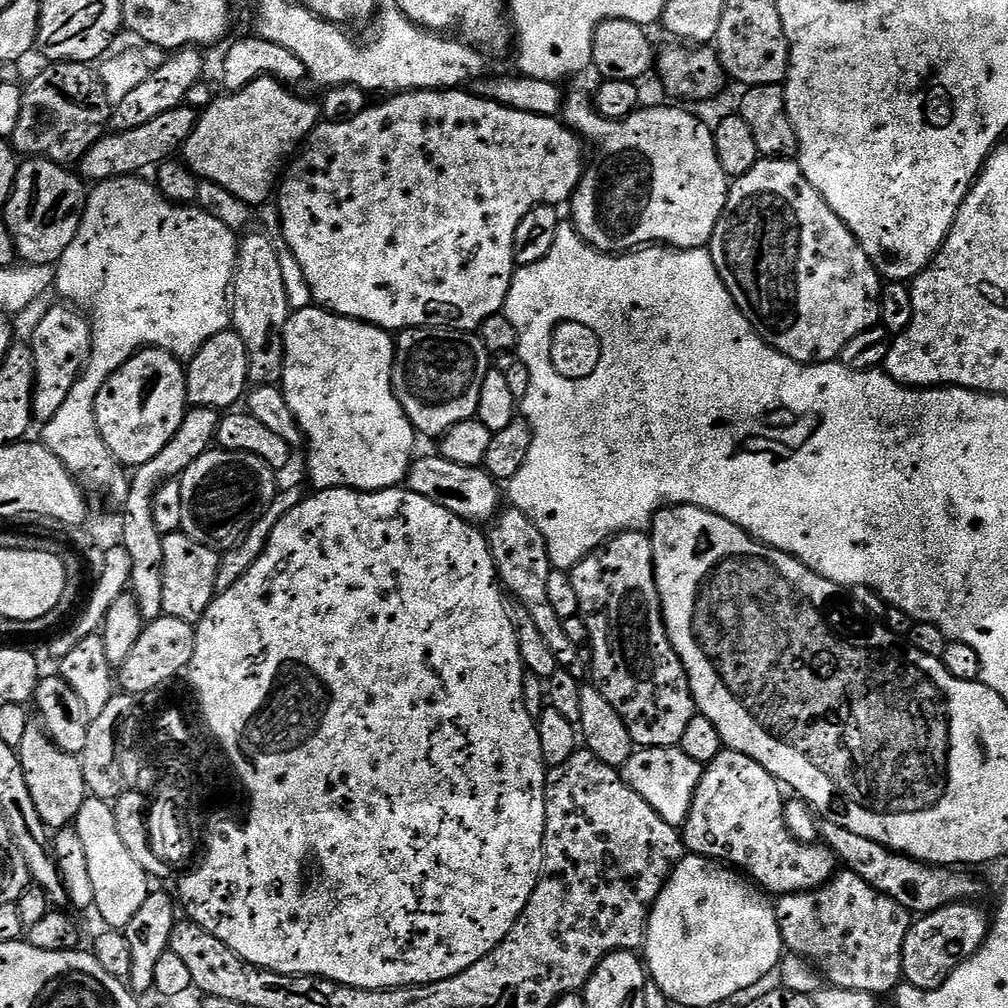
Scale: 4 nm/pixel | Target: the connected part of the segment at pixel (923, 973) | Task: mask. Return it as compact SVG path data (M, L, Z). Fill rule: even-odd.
M961 902L958 904L947 904L938 910L921 915L913 923L912 929L906 934L906 942L902 950L903 979L929 992L931 988L941 988L946 978L958 965L966 962L972 955L984 945L984 940L990 931L990 916L979 908L976 902Z

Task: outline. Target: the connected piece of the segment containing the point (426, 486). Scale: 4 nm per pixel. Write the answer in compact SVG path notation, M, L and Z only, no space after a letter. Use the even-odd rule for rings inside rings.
M439 454L424 456L421 460L420 457L413 459L412 466L408 470L406 487L409 492L430 498L438 502L438 506L446 506L446 510L469 522L491 521L502 508L501 485L488 473L487 468L462 466L458 462L450 462Z

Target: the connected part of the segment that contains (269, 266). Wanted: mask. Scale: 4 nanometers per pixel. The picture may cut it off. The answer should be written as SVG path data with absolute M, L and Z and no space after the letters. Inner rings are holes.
M252 232L239 241L236 249L236 273L232 276L230 289L230 311L232 313L231 331L240 335L248 355L248 379L253 385L279 385L284 378L284 337L282 335L290 315L286 302L286 286L282 282L282 266L278 263L277 241Z

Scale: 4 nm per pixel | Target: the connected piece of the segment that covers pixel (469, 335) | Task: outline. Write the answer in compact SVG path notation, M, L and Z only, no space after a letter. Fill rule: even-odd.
M405 328L395 337L396 357L392 367L392 389L398 402L421 437L439 438L458 422L475 417L482 381L490 367L490 353L476 332L455 332L452 328Z

